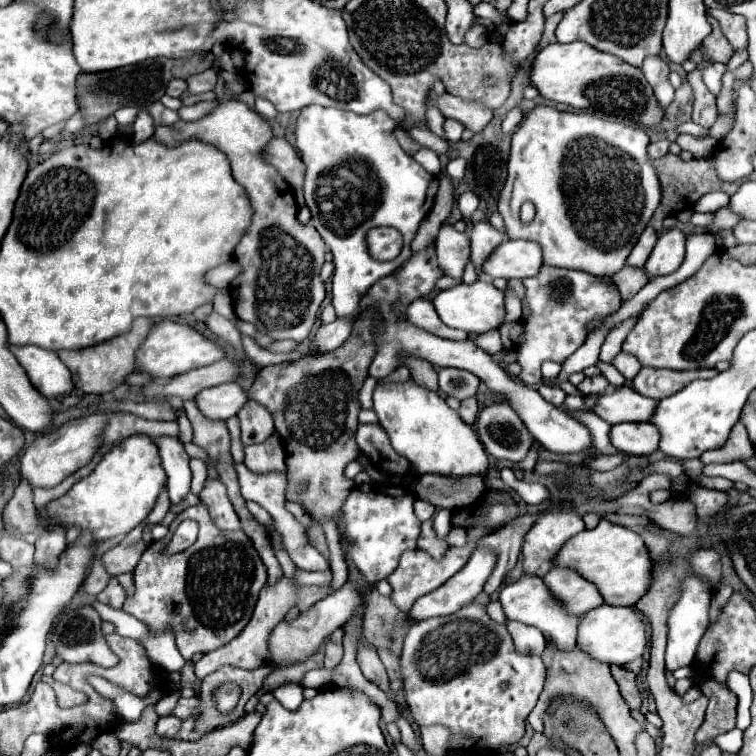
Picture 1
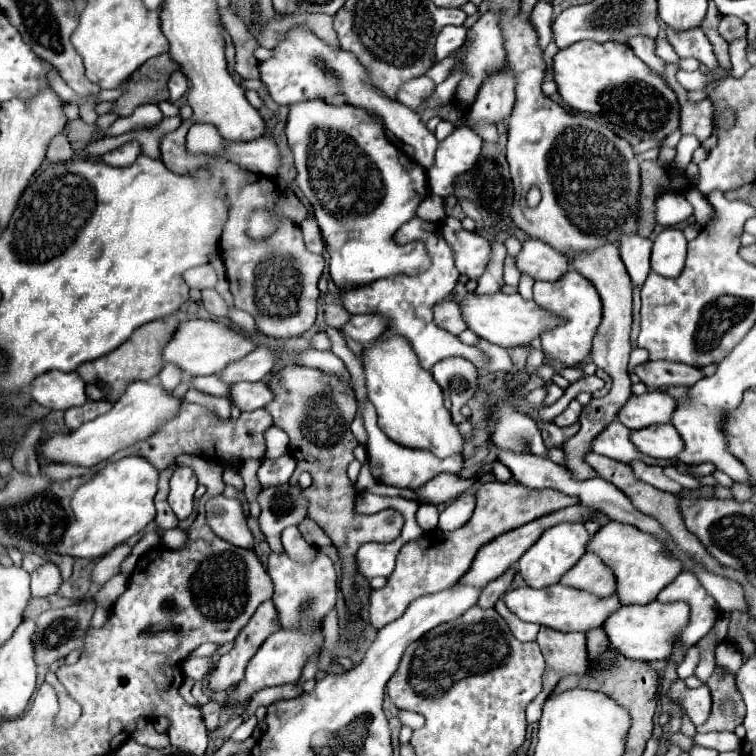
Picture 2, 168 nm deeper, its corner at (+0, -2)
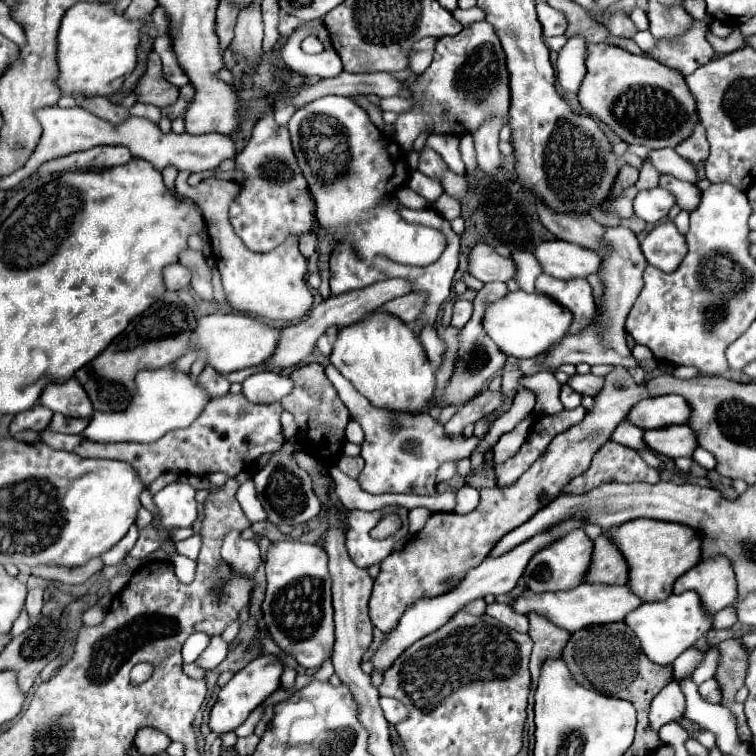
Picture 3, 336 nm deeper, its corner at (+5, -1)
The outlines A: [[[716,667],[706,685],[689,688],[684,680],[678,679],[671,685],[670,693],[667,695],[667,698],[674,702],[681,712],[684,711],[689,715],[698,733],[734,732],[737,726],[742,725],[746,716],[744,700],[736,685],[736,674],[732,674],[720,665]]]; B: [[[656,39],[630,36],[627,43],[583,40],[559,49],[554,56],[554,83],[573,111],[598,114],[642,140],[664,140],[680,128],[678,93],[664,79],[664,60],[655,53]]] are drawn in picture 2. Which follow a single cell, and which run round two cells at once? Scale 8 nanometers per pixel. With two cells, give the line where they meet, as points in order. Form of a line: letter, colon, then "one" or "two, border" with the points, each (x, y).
A: two, border (706, 684), (711, 697), (711, 707), (705, 722), (696, 727)
B: two, border (627, 43), (637, 56), (663, 77)

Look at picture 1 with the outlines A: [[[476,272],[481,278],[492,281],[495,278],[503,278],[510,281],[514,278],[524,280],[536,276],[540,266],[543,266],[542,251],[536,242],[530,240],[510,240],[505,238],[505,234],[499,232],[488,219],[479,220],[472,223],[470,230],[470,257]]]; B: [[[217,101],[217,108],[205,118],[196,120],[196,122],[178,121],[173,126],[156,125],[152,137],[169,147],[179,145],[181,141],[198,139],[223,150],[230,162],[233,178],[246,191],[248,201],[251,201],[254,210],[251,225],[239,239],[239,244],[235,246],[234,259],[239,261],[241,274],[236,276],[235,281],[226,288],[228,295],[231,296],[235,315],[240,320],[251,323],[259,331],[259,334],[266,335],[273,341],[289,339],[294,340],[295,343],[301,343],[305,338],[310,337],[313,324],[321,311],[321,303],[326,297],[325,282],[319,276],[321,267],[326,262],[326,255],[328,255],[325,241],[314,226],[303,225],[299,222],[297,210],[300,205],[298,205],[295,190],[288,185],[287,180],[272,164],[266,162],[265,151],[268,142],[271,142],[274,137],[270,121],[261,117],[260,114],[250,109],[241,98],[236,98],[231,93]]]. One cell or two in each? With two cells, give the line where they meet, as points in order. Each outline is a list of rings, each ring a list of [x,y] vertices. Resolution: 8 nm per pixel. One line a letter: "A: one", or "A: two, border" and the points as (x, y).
A: two, border (505, 238), (483, 260), (479, 267), (479, 273)
B: one

